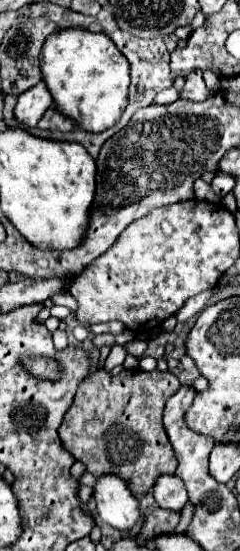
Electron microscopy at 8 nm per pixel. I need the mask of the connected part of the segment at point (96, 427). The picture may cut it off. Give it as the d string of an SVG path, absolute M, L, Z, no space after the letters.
M103 369L95 371L79 383L75 401L59 427L61 443L77 461L83 461L87 465L87 471L93 473L95 477L119 475L127 483L133 495L143 495L155 485L157 477L175 473L179 465L175 451L167 439L167 433L163 429L163 419L161 419L167 397L171 397L171 393L175 393L179 387L181 387L179 379L173 373L169 371L163 373L159 369L153 369L149 373L139 371L139 369L135 371L125 369L119 375L111 375Z

